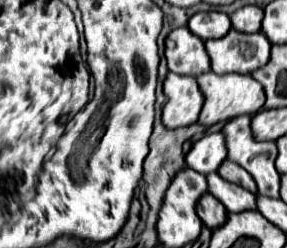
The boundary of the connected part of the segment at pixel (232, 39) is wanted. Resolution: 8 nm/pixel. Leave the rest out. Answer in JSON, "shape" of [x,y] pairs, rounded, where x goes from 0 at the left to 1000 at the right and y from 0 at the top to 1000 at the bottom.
{"shape":[[[801,125],[774,157],[718,165],[739,286],[753,294],[878,294],[906,270],[906,230],[941,230],[941,165],[920,133],[857,141]]]}

